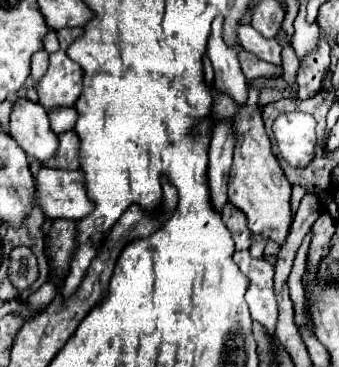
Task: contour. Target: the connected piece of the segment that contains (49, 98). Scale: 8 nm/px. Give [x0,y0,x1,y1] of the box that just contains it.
[36,28,82,112]

